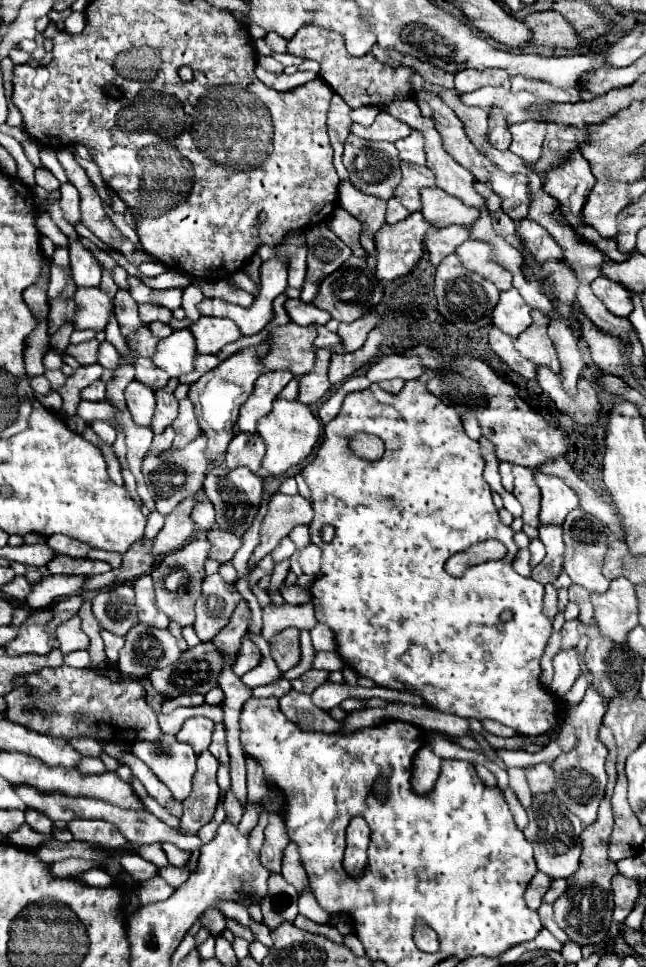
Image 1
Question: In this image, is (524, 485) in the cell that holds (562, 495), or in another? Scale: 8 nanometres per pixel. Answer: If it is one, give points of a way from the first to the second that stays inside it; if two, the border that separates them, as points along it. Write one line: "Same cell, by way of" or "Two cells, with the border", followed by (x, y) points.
Two cells, with the border (535, 471), (534, 480), (536, 481), (536, 484), (538, 484), (541, 490), (541, 510), (539, 513), (541, 525)

